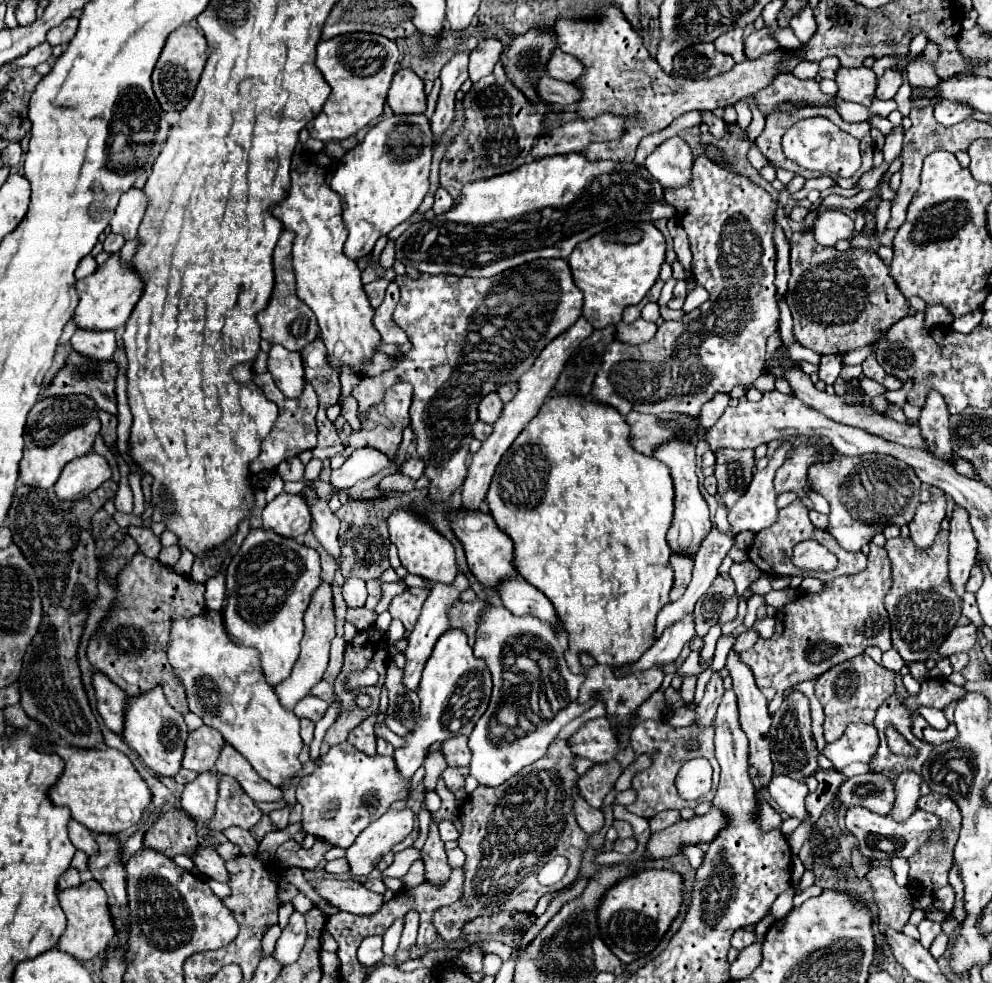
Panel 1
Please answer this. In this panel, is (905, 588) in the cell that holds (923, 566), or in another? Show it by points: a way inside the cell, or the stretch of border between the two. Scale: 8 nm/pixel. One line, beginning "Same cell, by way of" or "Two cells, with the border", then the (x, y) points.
Same cell, by way of (915, 579)

